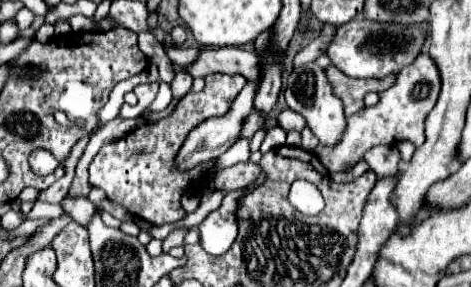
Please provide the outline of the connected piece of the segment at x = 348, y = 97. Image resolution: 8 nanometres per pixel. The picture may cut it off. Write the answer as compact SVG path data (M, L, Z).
M331 65L325 69L325 75L327 75L327 81L331 83L335 95L339 95L339 99L343 101L345 115L349 117L353 113L359 113L365 107L365 103L363 103L365 93L385 91L387 87L391 87L395 83L399 73L391 73L383 79L351 79L351 77L343 75L337 67Z

